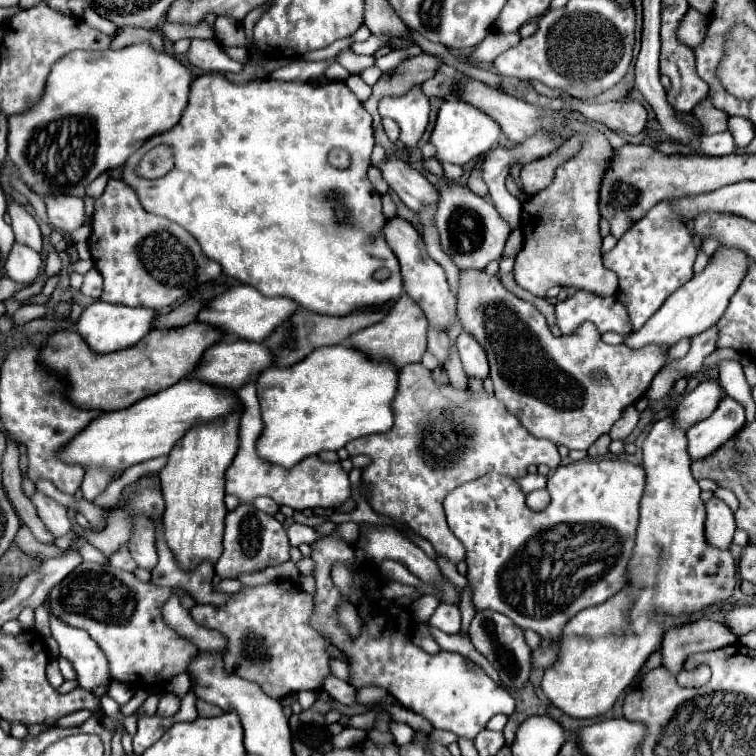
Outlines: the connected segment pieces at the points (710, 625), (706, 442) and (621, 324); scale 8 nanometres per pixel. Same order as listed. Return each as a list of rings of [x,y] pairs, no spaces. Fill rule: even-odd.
[[[695,620],[691,624],[669,628],[663,640],[663,668],[671,674],[679,674],[685,664],[685,658],[695,652],[711,652],[723,646],[735,644],[729,628],[713,620]]]
[[[723,398],[717,410],[693,424],[687,430],[689,440],[689,454],[693,460],[699,460],[703,456],[713,454],[723,442],[727,442],[731,436],[735,436],[745,426],[745,408],[733,398]]]
[[[577,292],[565,302],[557,302],[555,318],[563,334],[571,334],[585,320],[593,322],[599,328],[599,332],[613,330],[625,336],[631,334],[625,306],[621,306],[617,298],[601,298],[589,292]]]

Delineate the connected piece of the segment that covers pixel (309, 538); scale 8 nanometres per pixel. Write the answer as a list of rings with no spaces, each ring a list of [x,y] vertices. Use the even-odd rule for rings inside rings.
[[[291,524],[289,530],[289,540],[291,540],[291,546],[299,546],[299,544],[311,544],[319,538],[319,534],[311,528],[311,526],[305,526],[305,524]]]

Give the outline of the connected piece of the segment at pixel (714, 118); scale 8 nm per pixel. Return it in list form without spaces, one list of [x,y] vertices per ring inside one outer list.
[[[705,99],[702,103],[698,104],[693,114],[702,123],[704,135],[716,134],[728,129],[728,116],[725,117],[721,110],[713,108],[709,99]]]

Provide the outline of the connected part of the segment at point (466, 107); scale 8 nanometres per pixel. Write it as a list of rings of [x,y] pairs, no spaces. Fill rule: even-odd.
[[[449,100],[449,102],[443,102],[443,106],[439,110],[437,126],[435,126],[429,142],[437,148],[437,158],[441,162],[451,162],[451,164],[463,166],[471,160],[481,158],[491,148],[495,148],[499,142],[499,134],[501,134],[501,128],[491,116],[487,116],[485,112],[481,112],[479,108],[475,108],[467,102]]]

